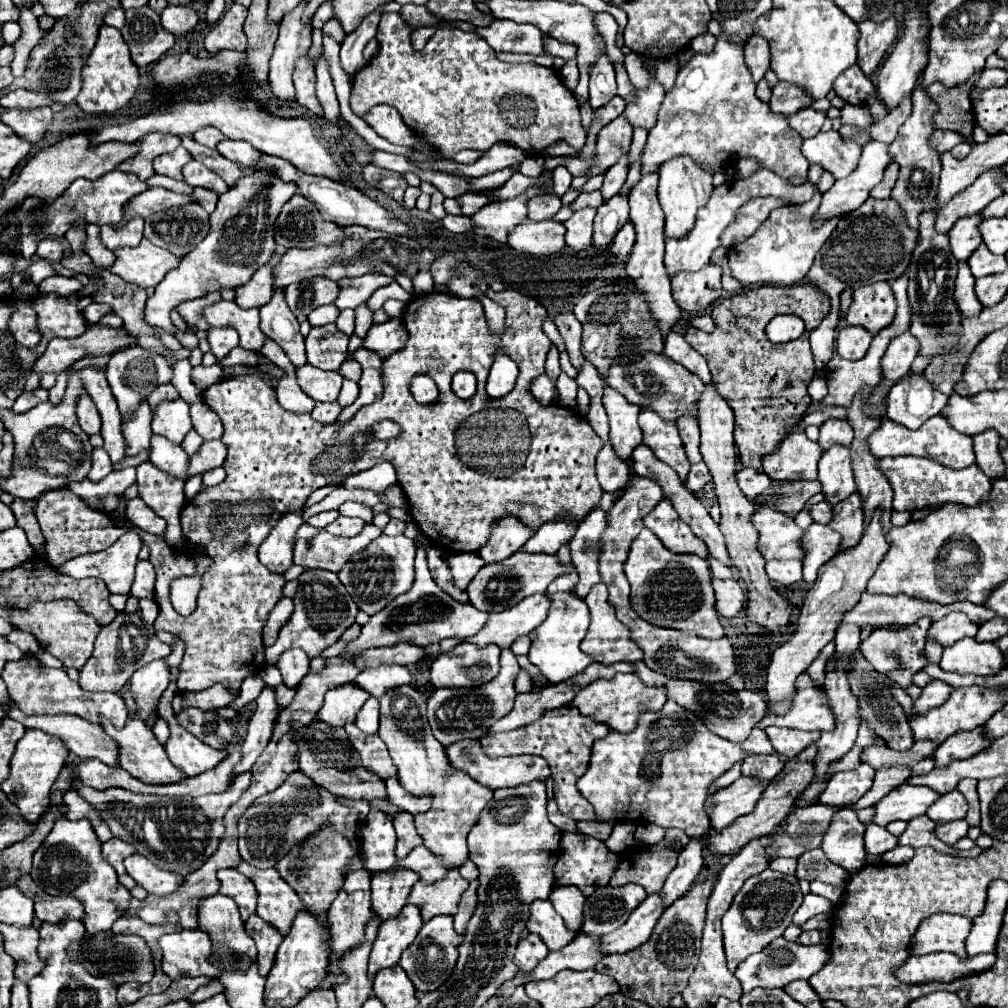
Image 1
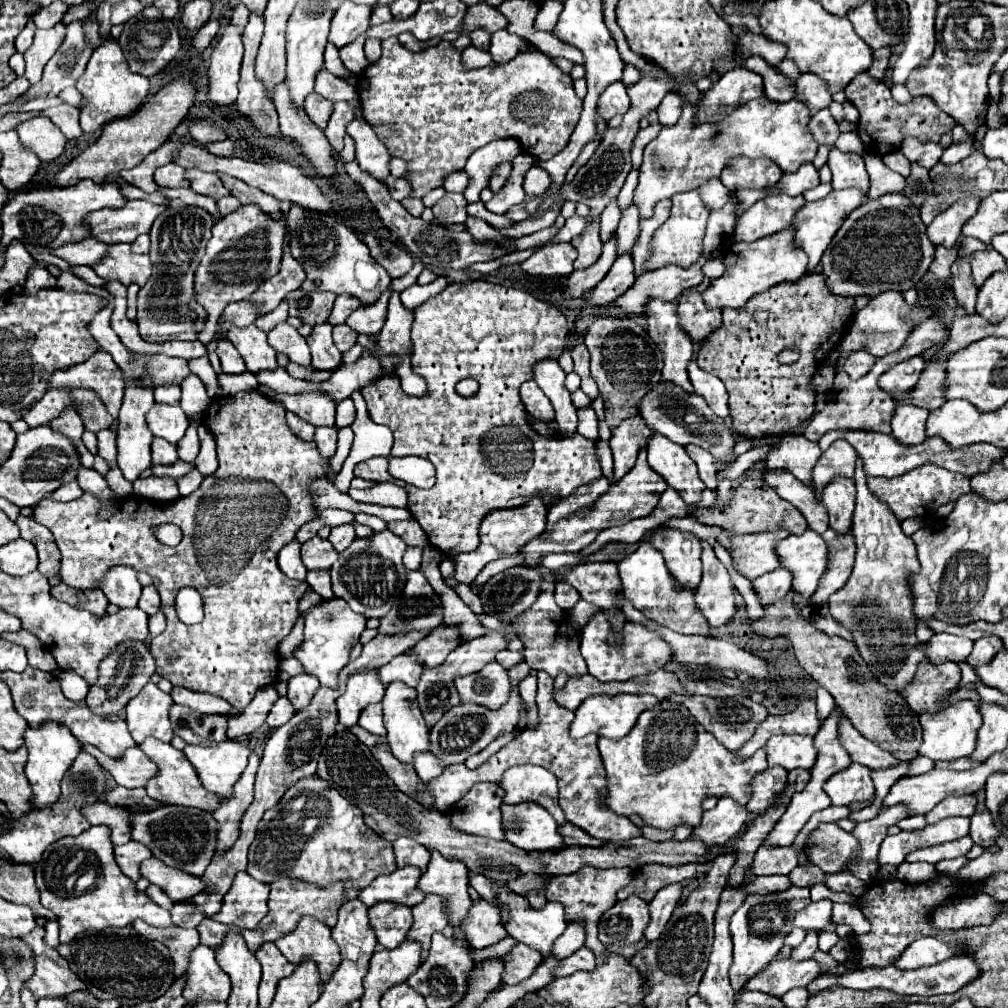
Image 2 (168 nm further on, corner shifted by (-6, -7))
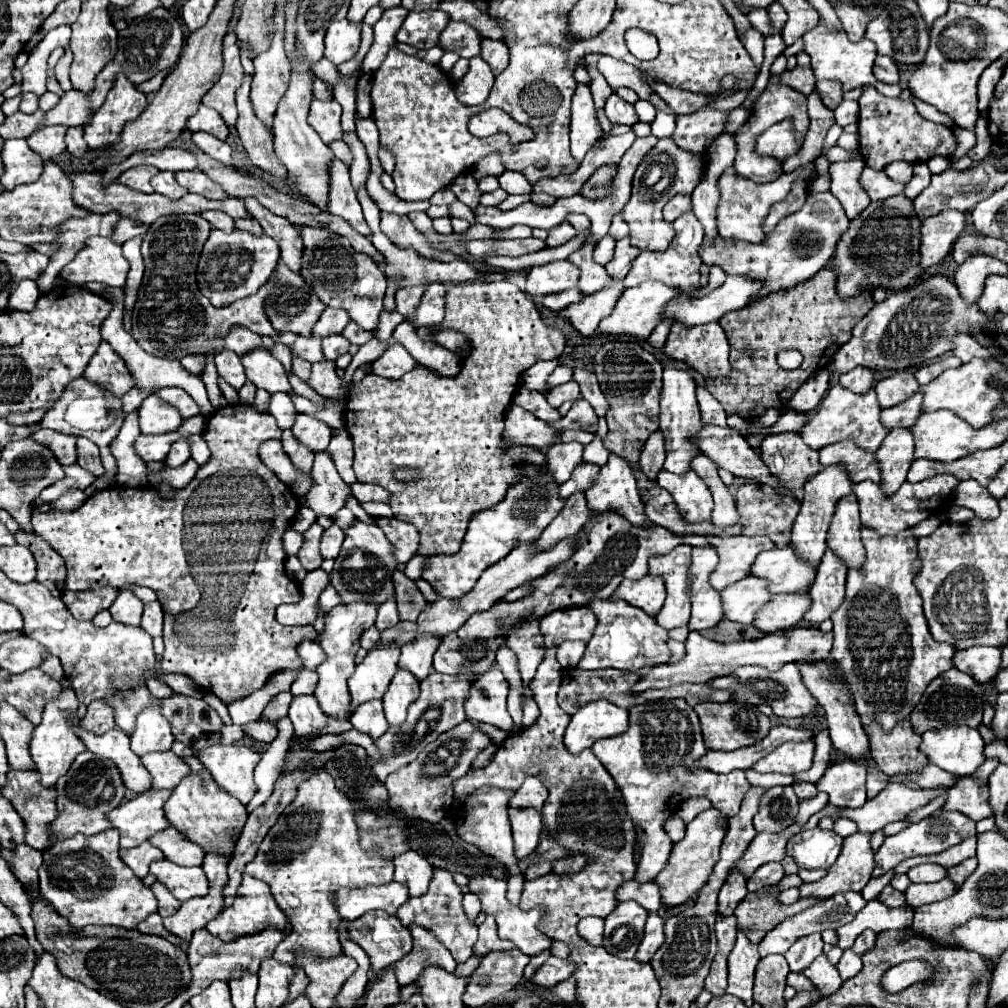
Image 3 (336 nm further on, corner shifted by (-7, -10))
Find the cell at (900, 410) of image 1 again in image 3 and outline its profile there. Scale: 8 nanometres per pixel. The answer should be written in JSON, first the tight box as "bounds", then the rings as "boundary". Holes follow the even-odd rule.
{"bounds":[875,429,913,497],"boundary":[[[893,429],[875,453],[881,467],[881,489],[887,497],[895,495],[905,483],[907,471],[913,461],[913,435],[909,429]]]}

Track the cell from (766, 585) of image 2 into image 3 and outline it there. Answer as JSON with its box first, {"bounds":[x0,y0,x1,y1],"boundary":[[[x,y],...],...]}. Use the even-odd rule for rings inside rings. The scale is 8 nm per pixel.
{"bounds":[721,577,771,625],"boundary":[[[745,577],[721,591],[723,617],[749,625],[757,609],[761,609],[761,605],[765,605],[769,599],[771,593],[765,589],[765,581],[759,581],[757,577]]]}

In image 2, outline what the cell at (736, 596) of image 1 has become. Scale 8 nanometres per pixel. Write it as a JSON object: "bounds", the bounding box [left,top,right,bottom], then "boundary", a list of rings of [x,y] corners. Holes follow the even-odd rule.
{"bounds":[696,542,736,628],"boundary":[[[704,542],[702,544],[702,582],[696,588],[696,606],[706,616],[712,628],[724,626],[736,614],[736,596],[730,588],[730,574],[714,556],[714,550]]]}

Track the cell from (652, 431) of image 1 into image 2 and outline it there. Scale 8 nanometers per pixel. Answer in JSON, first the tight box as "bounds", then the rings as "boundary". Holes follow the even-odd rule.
{"bounds":[648,434,704,504],"boundary":[[[652,434],[648,438],[648,464],[668,482],[670,488],[680,492],[686,504],[700,500],[704,482],[684,446],[668,442],[662,434]]]}

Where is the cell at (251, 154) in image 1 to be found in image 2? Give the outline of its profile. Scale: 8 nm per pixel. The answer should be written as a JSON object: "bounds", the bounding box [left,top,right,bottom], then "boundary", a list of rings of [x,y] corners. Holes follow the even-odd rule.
{"bounds":[208,140,234,156],"boundary":[[[224,140],[224,142],[214,142],[212,146],[208,146],[208,150],[216,156],[232,156],[234,154],[234,142],[232,140]]]}

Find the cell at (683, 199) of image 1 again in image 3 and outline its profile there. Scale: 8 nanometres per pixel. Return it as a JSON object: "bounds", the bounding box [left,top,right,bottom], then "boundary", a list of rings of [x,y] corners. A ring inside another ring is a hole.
{"bounds":[623,213,703,295],"boundary":[[[685,213],[677,221],[673,221],[673,229],[675,229],[675,237],[673,237],[673,241],[671,241],[671,245],[665,253],[649,253],[649,251],[639,253],[639,257],[635,259],[631,271],[623,279],[623,285],[627,289],[637,287],[643,281],[661,281],[669,287],[679,289],[685,295],[691,295],[695,289],[701,289],[701,283],[699,283],[701,259],[699,259],[697,249],[703,241],[703,227],[701,227],[701,223],[697,221],[697,217],[693,213]]]}

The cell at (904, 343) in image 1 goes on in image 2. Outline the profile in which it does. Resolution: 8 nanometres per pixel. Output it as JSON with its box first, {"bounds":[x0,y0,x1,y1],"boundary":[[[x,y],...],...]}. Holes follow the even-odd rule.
{"bounds":[880,354,926,392],"boundary":[[[918,354],[914,358],[908,358],[896,366],[892,366],[888,372],[880,376],[880,388],[886,392],[904,392],[916,386],[920,372],[926,368],[924,358]]]}

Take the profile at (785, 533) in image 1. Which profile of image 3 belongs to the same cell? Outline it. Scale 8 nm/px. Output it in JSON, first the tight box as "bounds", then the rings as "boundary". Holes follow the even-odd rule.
{"bounds":[707,535,775,591],"boundary":[[[709,535],[707,543],[719,555],[717,569],[709,577],[711,587],[717,591],[747,577],[747,569],[749,569],[749,565],[753,565],[755,557],[761,551],[775,547],[767,537],[743,537],[743,535],[739,535],[739,537]]]}

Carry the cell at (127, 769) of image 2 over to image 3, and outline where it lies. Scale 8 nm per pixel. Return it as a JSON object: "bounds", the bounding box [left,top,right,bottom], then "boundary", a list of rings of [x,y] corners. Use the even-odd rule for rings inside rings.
{"bounds":[141,751,189,789],"boundary":[[[171,751],[147,753],[141,757],[145,769],[153,777],[153,789],[173,789],[189,775],[189,765]]]}

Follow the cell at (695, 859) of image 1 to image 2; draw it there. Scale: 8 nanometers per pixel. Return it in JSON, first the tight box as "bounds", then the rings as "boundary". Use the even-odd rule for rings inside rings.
{"bounds":[644,882,684,940],"boundary":[[[682,882],[668,884],[662,890],[658,890],[654,900],[650,902],[650,924],[644,930],[644,936],[648,940],[656,940],[662,934],[664,926],[668,924],[674,908],[676,908],[676,904],[678,904],[678,900],[682,896],[682,890],[684,890]]]}

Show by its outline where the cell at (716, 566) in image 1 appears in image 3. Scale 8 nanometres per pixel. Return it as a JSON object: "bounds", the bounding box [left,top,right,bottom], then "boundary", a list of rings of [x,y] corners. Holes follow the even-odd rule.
{"bounds":[585,455,647,527],"boundary":[[[609,455],[607,465],[601,467],[597,481],[585,491],[585,497],[591,511],[603,513],[609,509],[639,527],[647,521],[637,483],[633,481],[633,471],[623,457]]]}

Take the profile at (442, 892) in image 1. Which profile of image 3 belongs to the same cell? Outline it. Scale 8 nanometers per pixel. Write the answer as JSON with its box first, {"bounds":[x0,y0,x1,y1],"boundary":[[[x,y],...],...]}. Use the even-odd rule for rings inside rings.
{"bounds":[393,925,457,987],"boundary":[[[411,925],[409,931],[413,937],[413,951],[393,965],[397,983],[401,987],[417,981],[425,967],[441,967],[447,973],[455,971],[457,963],[453,957],[449,957],[449,951],[433,937],[433,933],[427,933],[427,929],[421,929],[419,925]]]}

